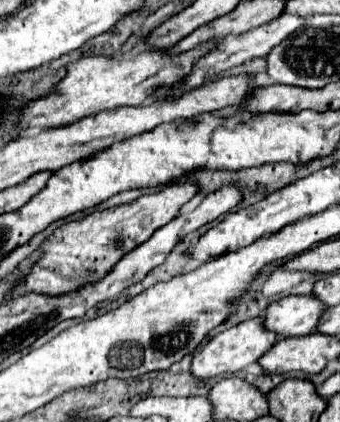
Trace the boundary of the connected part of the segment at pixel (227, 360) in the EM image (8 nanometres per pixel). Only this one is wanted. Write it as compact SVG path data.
M257 316L257 318L251 318L247 322L241 322L225 332L219 332L213 340L209 340L195 356L193 356L193 362L191 362L191 372L197 376L197 378L213 378L213 376L221 376L221 374L233 374L233 372L239 372L243 370L245 366L257 362L275 342L279 340L279 336L275 336L271 330L267 330L263 326L263 318Z

